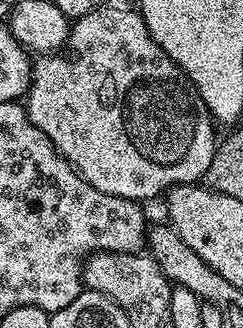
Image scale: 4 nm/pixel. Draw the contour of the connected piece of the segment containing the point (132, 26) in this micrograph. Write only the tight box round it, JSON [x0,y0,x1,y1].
[25,17,217,201]

